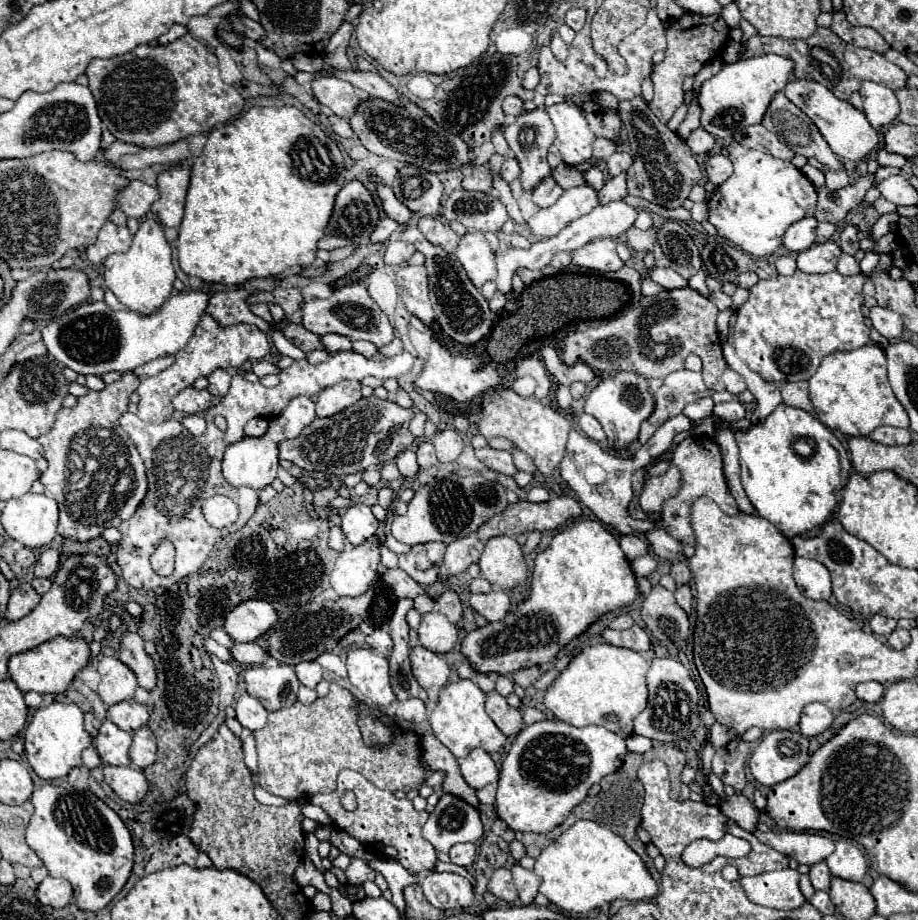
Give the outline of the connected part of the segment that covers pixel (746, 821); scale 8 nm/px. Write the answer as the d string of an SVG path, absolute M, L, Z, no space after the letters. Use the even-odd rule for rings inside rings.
M736 793L734 796L726 798L726 802L720 804L720 812L744 830L752 832L757 828L756 816L758 816L758 810L752 808L749 800L742 793ZM753 812L756 814L754 818Z

